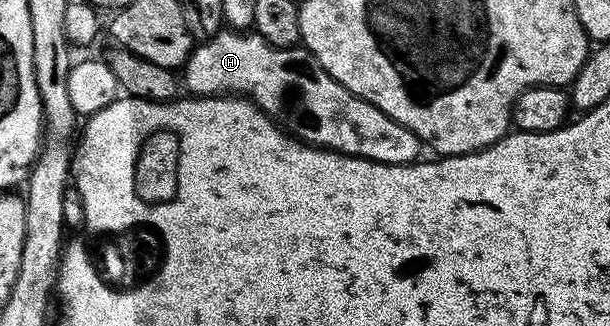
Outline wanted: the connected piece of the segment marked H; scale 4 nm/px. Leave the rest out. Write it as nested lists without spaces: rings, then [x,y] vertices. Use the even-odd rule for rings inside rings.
[[[224,30],[210,36],[208,40],[198,41],[192,47],[191,56],[181,69],[181,80],[186,91],[187,88],[191,91],[188,93],[192,97],[221,96],[230,90],[254,100],[259,109],[284,132],[305,144],[314,144],[316,148],[330,148],[333,152],[360,156],[366,160],[375,160],[379,164],[414,164],[420,159],[421,142],[408,128],[377,110],[377,106],[345,90],[345,86],[325,74],[322,66],[302,46],[275,48],[253,30]]]

